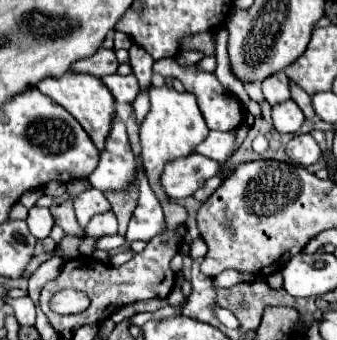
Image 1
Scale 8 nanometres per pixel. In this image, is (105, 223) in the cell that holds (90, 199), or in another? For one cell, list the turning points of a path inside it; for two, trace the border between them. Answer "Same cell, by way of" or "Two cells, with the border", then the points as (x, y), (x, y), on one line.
Two cells, with the border (84, 229), (87, 227), (87, 224), (91, 221), (91, 218), (93, 218), (93, 216), (112, 211)

